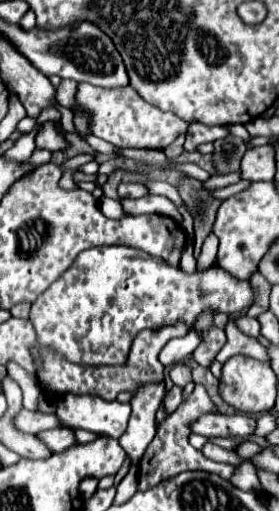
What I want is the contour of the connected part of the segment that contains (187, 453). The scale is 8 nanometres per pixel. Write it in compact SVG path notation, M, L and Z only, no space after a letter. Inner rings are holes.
M195 384L195 390L191 392L191 396L171 414L165 418L165 422L159 424L157 428L157 434L151 442L151 446L147 448L145 456L143 456L143 462L139 464L139 490L149 490L153 486L157 486L161 480L167 480L171 476L177 476L185 470L203 470L203 472L215 472L219 474L221 478L229 480L229 476L233 474L233 466L229 464L219 464L219 462L213 462L209 458L205 458L201 454L201 450L195 450L189 442L187 442L187 436L189 436L189 424L199 418L201 414L205 412L217 412L217 408L213 406L213 402L209 400L205 388L201 384Z

